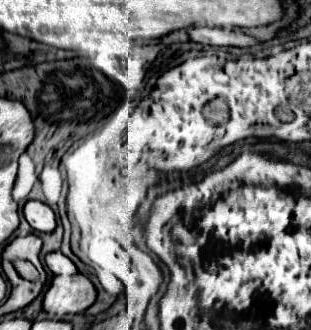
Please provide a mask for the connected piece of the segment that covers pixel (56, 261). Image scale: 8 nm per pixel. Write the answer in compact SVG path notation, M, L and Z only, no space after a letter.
M51 252L45 256L45 262L53 274L63 274L63 276L73 276L77 274L77 266L61 252Z

